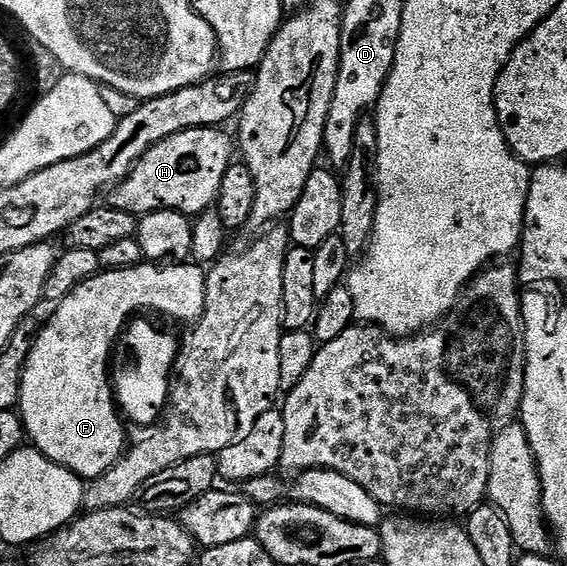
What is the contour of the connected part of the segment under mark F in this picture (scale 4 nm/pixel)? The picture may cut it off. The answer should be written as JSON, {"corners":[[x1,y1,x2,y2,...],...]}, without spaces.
{"corners":[[141,264,121,270,104,270,78,284,78,288,53,309,56,311,49,316,48,322,46,318,41,325,24,365,18,413,24,423,27,441,52,462,65,466,82,480,102,476,102,472,109,470,126,449,125,423,118,413,110,385,110,359,126,323,133,316,148,312,144,310,153,310,176,322,195,324,205,308,206,274,196,264]]}

